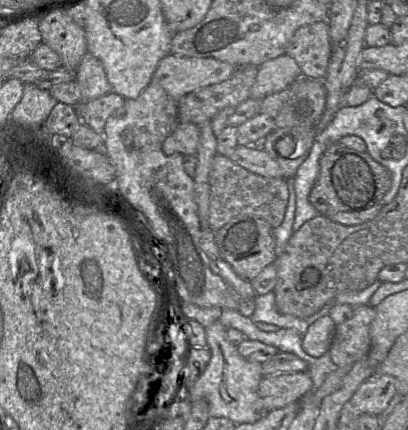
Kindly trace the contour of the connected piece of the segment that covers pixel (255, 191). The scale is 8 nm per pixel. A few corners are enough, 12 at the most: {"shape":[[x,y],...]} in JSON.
{"shape":[[216,154],[209,227],[251,215],[279,227],[285,178],[264,177]]}

